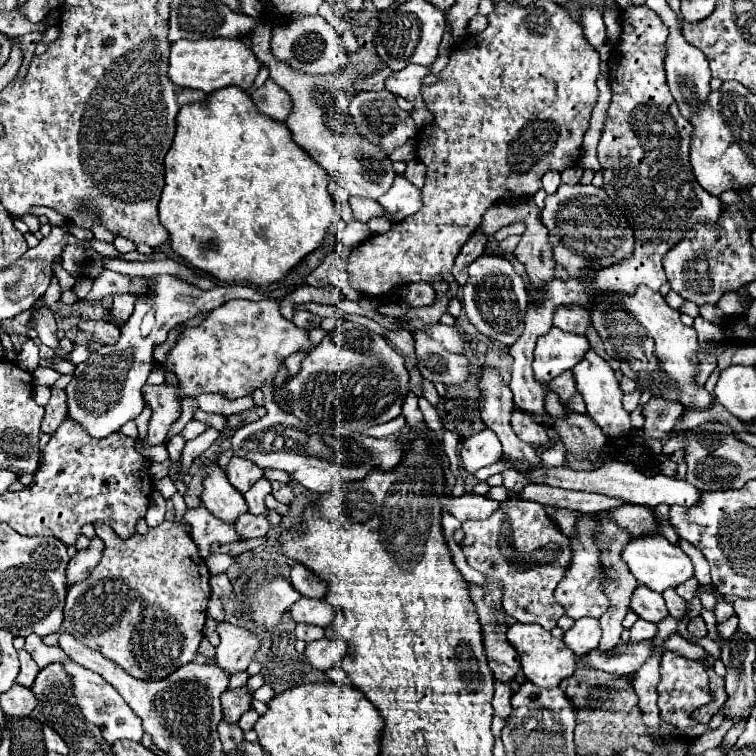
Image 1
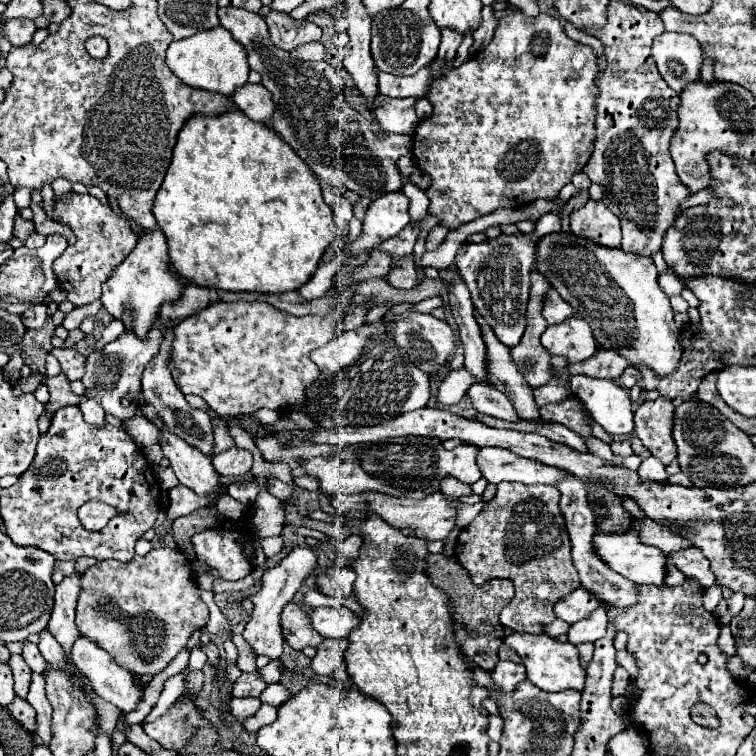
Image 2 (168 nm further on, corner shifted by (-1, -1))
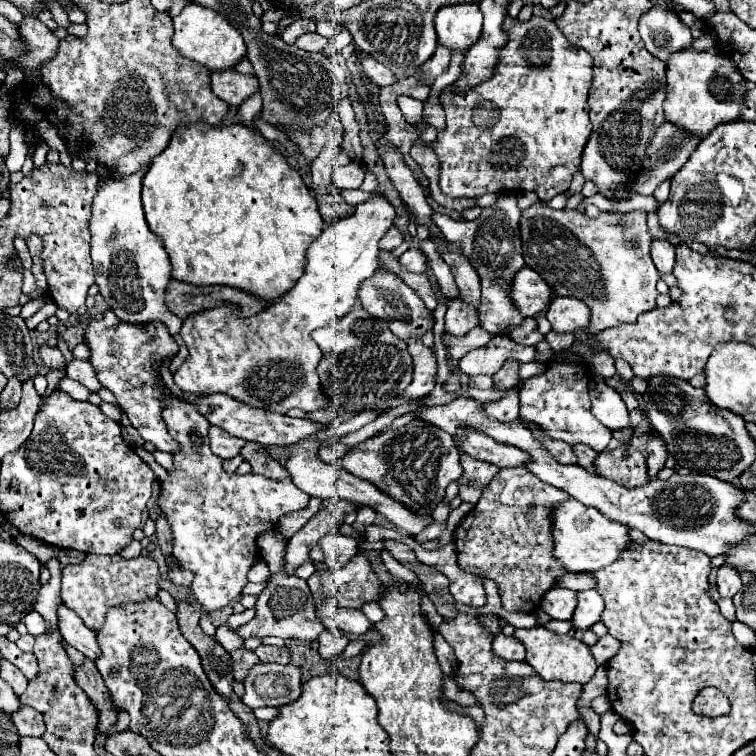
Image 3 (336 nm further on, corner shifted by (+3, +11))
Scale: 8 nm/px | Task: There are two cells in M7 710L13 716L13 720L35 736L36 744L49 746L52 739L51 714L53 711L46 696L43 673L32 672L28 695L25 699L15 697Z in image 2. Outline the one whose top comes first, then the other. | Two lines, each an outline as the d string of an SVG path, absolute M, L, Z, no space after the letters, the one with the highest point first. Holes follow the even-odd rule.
M32 672L29 681L27 702L37 713L37 734L35 734L36 744L49 746L52 739L51 714L52 706L45 692L45 677L43 673Z
M15 697L14 702L7 707L7 710L13 716L13 720L24 727L25 731L33 736L37 734L37 713L26 699Z

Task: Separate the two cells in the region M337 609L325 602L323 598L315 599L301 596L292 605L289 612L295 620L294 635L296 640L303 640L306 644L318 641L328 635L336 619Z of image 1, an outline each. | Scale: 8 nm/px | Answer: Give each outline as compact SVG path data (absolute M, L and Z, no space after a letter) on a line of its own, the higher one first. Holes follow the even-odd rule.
M301 596L292 605L289 614L291 619L295 620L295 624L316 625L329 631L336 619L336 612L337 609L325 602L323 598L315 599Z
M296 624L294 635L296 640L303 640L308 644L311 643L311 641L323 639L328 633L323 628L317 627L316 625Z

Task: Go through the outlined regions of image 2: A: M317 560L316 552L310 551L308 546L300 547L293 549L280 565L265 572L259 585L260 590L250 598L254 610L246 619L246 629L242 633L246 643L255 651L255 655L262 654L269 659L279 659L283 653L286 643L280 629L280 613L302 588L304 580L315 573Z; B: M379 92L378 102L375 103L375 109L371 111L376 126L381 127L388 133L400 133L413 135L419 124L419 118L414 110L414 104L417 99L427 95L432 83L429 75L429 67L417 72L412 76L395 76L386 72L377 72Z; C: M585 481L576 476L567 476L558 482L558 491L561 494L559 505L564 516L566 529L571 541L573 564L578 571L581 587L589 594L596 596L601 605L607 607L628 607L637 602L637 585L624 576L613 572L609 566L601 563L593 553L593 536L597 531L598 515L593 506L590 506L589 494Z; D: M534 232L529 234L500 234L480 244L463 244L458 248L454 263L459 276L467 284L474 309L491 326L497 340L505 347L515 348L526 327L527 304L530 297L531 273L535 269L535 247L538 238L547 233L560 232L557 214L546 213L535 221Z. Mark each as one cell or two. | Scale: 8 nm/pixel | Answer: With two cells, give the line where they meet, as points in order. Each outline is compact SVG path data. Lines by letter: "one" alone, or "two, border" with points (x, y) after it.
A: one
B: two, border (381, 95), (390, 95), (392, 97), (415, 96), (417, 98)
C: one
D: one

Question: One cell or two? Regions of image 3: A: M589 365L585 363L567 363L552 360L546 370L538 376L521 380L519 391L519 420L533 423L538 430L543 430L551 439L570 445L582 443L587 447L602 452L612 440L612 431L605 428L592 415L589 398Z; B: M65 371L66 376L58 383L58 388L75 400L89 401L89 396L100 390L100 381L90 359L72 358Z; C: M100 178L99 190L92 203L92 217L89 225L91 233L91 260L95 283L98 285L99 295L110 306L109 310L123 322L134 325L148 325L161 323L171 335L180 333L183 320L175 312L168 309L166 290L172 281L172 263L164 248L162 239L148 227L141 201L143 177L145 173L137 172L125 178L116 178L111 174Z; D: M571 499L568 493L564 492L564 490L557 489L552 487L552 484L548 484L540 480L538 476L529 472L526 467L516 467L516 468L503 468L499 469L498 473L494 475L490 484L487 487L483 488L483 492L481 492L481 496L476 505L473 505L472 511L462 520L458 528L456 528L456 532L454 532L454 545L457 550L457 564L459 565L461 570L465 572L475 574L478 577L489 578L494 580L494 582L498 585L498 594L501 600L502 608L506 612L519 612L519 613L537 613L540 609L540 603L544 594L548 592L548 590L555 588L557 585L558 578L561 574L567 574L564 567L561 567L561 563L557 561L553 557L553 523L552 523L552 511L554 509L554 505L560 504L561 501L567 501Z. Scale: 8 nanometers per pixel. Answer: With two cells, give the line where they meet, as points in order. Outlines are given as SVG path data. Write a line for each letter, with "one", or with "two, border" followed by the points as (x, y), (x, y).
A: one
B: two, border (66, 376), (76, 379), (93, 392)
C: one
D: one

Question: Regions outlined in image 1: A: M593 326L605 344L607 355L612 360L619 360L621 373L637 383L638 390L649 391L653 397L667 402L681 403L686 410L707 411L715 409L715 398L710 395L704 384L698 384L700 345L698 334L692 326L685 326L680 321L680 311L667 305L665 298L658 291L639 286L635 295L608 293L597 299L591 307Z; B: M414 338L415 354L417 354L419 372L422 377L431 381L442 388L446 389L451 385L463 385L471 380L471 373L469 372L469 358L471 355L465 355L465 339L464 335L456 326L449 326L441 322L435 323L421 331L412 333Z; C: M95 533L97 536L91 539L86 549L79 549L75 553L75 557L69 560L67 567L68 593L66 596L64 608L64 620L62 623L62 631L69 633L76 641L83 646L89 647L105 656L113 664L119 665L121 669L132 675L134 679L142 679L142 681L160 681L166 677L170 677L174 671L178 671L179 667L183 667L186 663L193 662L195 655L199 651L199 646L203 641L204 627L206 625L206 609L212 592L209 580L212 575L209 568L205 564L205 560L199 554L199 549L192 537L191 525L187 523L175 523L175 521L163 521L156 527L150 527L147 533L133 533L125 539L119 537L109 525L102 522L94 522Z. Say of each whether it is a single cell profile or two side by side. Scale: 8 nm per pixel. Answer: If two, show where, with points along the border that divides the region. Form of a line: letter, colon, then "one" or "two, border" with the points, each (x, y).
A: one
B: one
C: two, border (97, 535), (104, 544), (100, 560), (85, 578), (69, 587)

